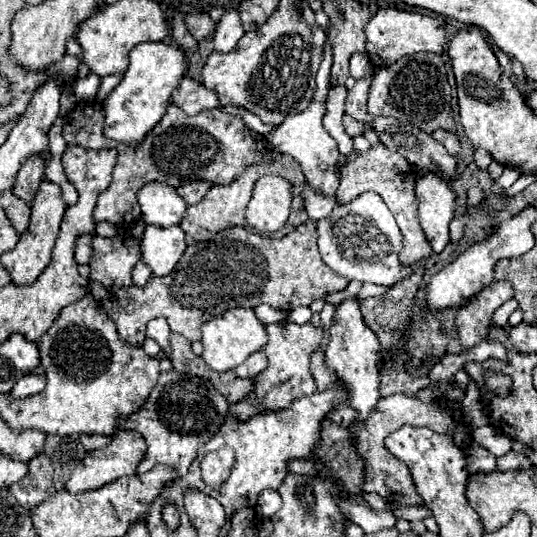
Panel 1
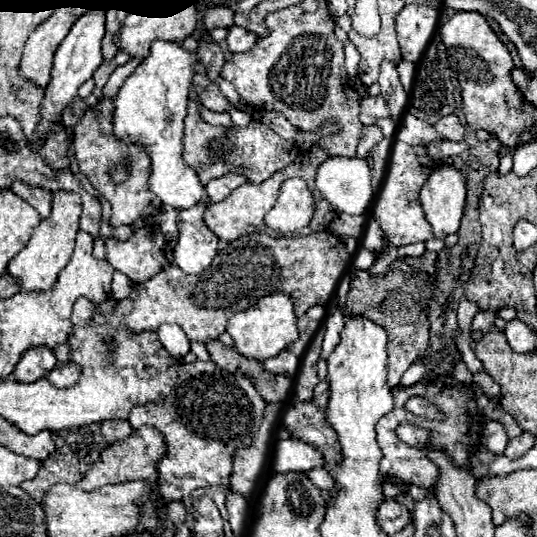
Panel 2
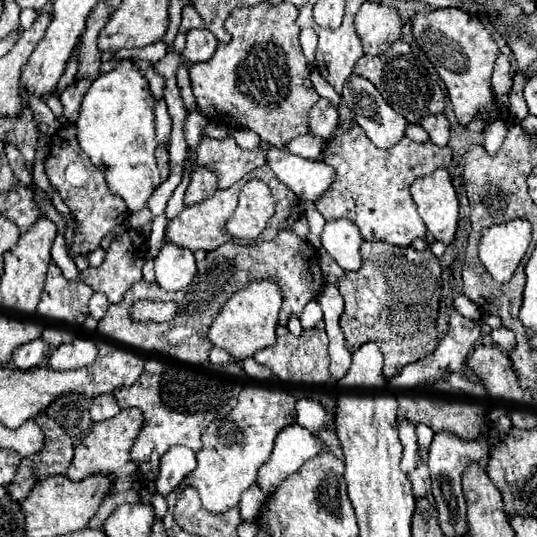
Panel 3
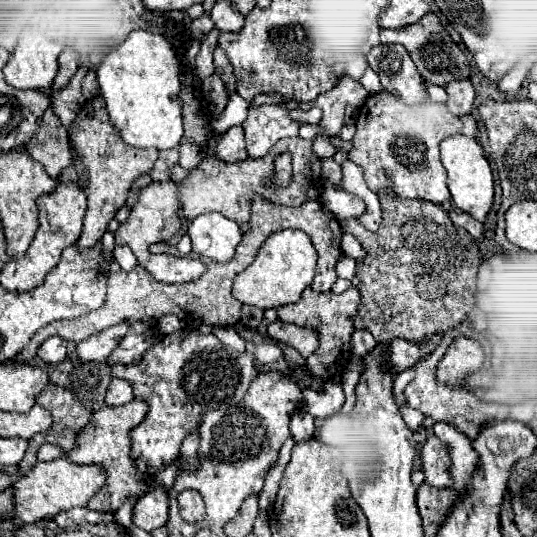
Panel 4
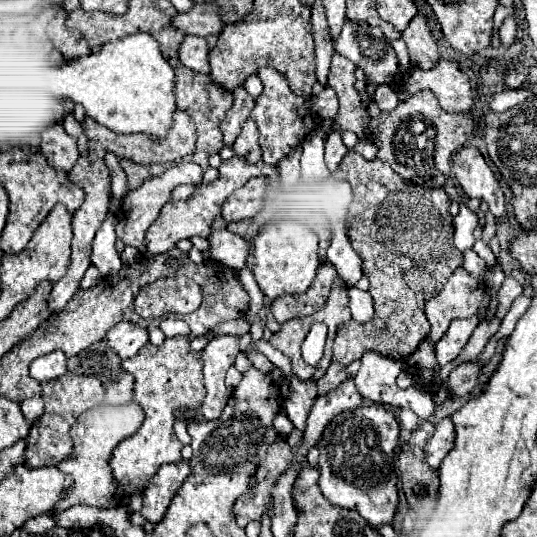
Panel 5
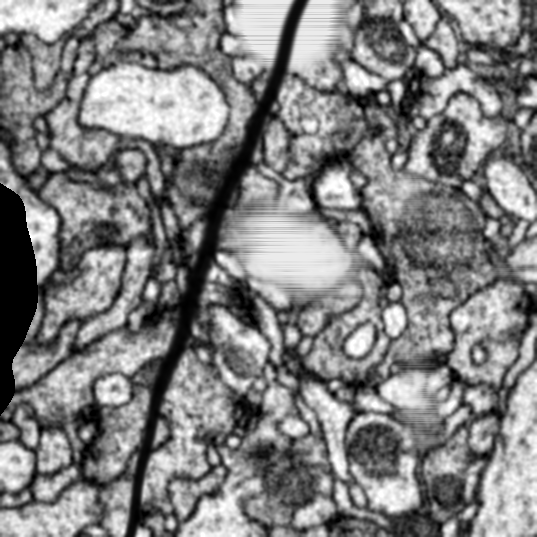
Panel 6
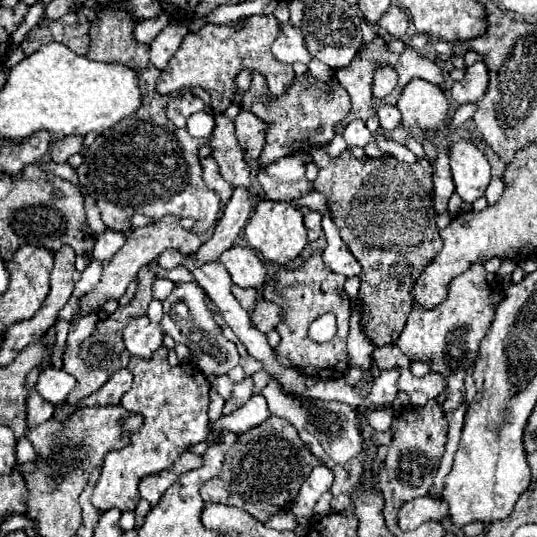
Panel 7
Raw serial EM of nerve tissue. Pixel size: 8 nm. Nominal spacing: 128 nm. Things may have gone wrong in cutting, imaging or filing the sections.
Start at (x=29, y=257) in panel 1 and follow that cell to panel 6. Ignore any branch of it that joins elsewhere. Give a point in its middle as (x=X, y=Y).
(x=75, y=296)

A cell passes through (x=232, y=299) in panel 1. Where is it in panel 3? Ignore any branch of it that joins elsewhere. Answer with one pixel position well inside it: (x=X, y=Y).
(x=294, y=264)

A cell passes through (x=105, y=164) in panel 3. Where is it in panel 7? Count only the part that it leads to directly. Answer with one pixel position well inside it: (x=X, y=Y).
(x=55, y=91)

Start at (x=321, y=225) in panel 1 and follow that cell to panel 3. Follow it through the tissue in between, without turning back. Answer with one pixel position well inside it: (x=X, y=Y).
(x=343, y=239)

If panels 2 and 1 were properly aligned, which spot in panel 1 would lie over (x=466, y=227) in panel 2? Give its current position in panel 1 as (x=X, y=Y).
(x=460, y=237)

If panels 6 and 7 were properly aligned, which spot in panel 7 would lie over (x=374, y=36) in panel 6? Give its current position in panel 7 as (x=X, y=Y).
(x=328, y=23)

